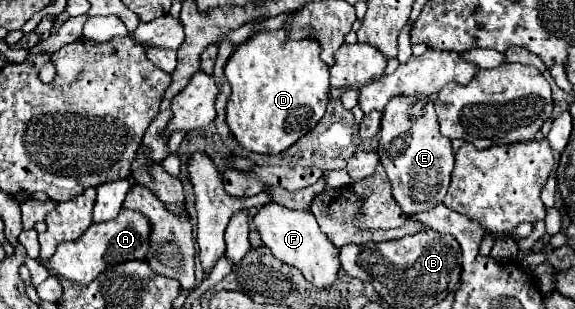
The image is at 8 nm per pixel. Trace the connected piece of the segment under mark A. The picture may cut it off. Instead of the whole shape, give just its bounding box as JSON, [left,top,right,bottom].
[49,208,151,286]

